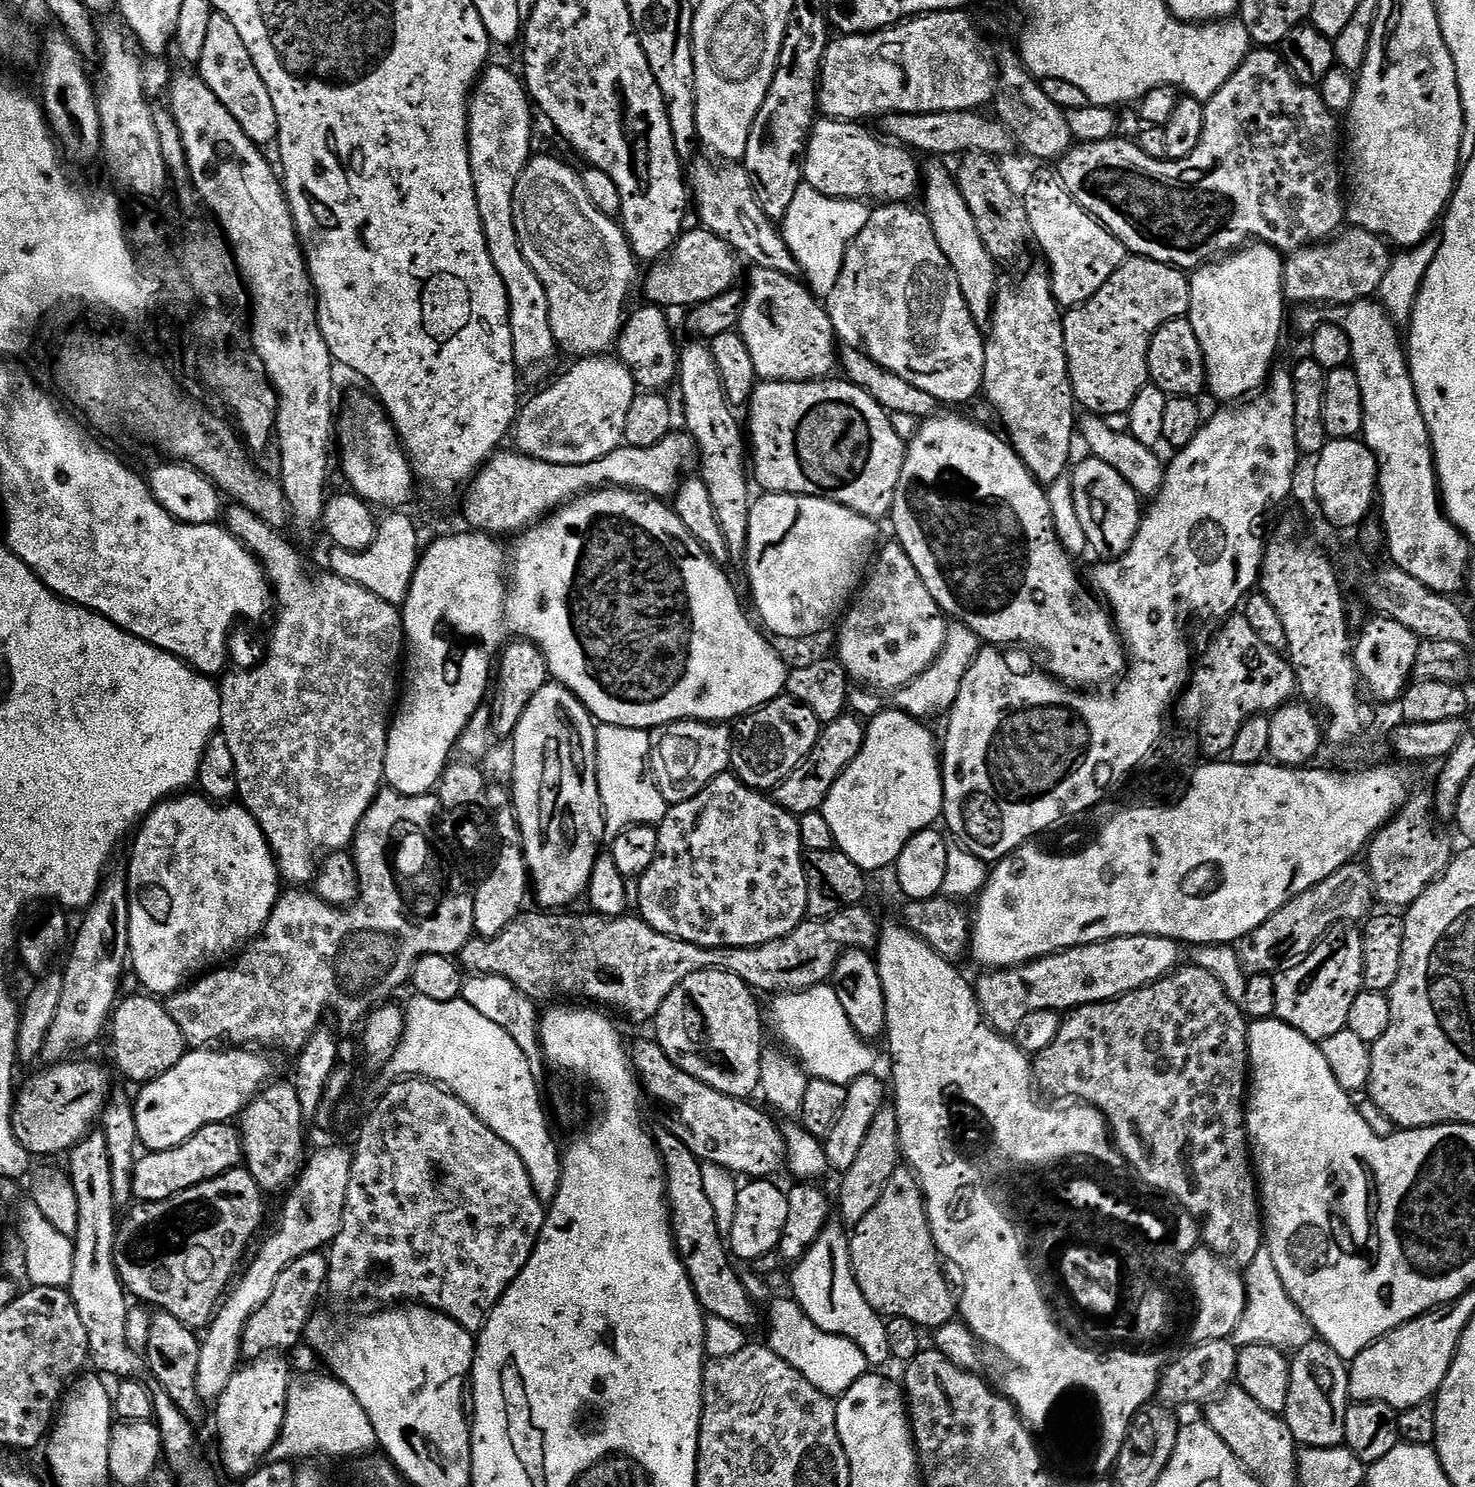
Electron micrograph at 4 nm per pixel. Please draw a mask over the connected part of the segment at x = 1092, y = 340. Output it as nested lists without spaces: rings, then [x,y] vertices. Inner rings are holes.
[[[1129,255],[1120,268],[1084,304],[1067,309],[1064,318],[1064,349],[1072,392],[1076,403],[1085,413],[1096,418],[1123,416],[1131,413],[1132,404],[1143,388],[1149,387],[1148,347],[1154,334],[1166,322],[1187,317],[1190,306],[1189,277],[1173,264],[1163,264],[1145,256]]]

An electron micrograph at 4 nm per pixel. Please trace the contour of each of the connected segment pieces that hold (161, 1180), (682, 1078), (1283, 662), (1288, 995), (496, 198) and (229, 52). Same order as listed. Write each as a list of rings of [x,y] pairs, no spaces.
[[[235,1123],[207,1124],[198,1130],[182,1146],[174,1146],[161,1152],[145,1151],[135,1161],[133,1170],[133,1197],[146,1204],[159,1204],[190,1190],[210,1178],[218,1178],[232,1168],[241,1167],[244,1159],[240,1129]]]
[[[654,1038],[640,1040],[636,1045],[631,1045],[630,1055],[643,1091],[651,1099],[653,1096],[662,1107],[668,1108],[669,1114],[672,1115],[673,1124],[670,1124],[670,1131],[704,1164],[717,1164],[740,1178],[772,1178],[779,1168],[785,1167],[788,1155],[784,1133],[781,1125],[776,1125],[763,1107],[755,1108],[748,1100],[736,1100],[733,1096],[706,1086],[706,1082],[698,1082],[698,1078],[690,1078],[686,1070],[678,1070],[678,1066],[674,1066],[674,1062],[666,1058],[662,1046]]]
[[[1243,614],[1229,616],[1217,628],[1220,629],[1217,630],[1216,637],[1209,642],[1208,649],[1204,652],[1204,668],[1193,667],[1174,708],[1174,716],[1176,712],[1182,723],[1193,728],[1189,729],[1194,733],[1201,753],[1208,758],[1227,757],[1228,751],[1234,746],[1238,730],[1251,716],[1275,712],[1283,704],[1289,703],[1298,692],[1292,665],[1281,653],[1270,650],[1270,646],[1266,646],[1258,634],[1254,634],[1254,629],[1250,622],[1246,622]]]
[[[1337,926],[1304,957],[1275,977],[1275,1019],[1317,1042],[1345,1031],[1350,1005],[1364,987],[1361,929]]]
[[[494,64],[485,67],[476,86],[472,90],[471,96],[468,97],[468,153],[470,154],[470,174],[474,174],[474,194],[478,198],[478,214],[482,218],[482,230],[486,234],[486,246],[490,250],[490,262],[494,262],[494,270],[498,270],[498,278],[502,278],[502,282],[506,286],[506,294],[508,295],[508,305],[510,306],[510,334],[514,342],[514,362],[517,369],[528,380],[540,380],[544,376],[543,364],[551,358],[555,352],[558,352],[558,345],[552,327],[550,326],[550,302],[546,298],[546,290],[542,286],[542,282],[538,282],[538,274],[534,274],[534,270],[530,266],[530,262],[526,262],[526,258],[522,254],[522,246],[518,242],[518,230],[514,226],[514,186],[518,186],[518,178],[522,174],[522,170],[528,165],[530,157],[533,155],[532,149],[532,112],[534,116],[534,105],[528,95],[528,89],[524,86],[521,77],[510,72],[502,66],[494,66]]]
[[[219,14],[210,18],[198,75],[206,82],[206,86],[210,86],[210,90],[214,90],[218,102],[222,102],[222,106],[234,114],[234,122],[246,130],[246,138],[261,146],[277,143],[278,114],[274,110],[274,102],[270,102],[270,90],[266,90],[266,82],[262,82],[262,74],[258,74],[258,66],[254,66],[254,58],[250,58],[250,50],[246,50],[246,42],[242,42],[230,18]]]

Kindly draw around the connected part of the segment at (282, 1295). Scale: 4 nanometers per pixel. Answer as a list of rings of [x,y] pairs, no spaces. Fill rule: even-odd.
[[[323,1251],[302,1254],[282,1274],[278,1274],[278,1282],[274,1282],[274,1290],[262,1306],[246,1322],[246,1330],[242,1334],[242,1353],[245,1357],[255,1358],[272,1353],[288,1354],[299,1340],[305,1339],[308,1324],[317,1315],[316,1303],[320,1295],[325,1295],[328,1282],[328,1258]]]

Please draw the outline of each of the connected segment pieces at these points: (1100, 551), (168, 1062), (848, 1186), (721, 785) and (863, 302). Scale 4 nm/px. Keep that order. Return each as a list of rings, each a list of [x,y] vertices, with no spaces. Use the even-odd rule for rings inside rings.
[[[1087,458],[1070,472],[1073,488],[1074,508],[1088,539],[1088,548],[1096,551],[1100,558],[1115,558],[1126,552],[1140,525],[1142,500],[1128,485],[1126,478],[1106,466],[1106,462]]]
[[[125,995],[110,1017],[112,1054],[116,1058],[116,1064],[126,1079],[137,1080],[137,1085],[140,1086],[166,1074],[166,1070],[175,1066],[186,1051],[182,1030],[178,1030],[178,1022],[170,1018],[167,1007],[157,997],[143,995]]]
[[[885,1106],[874,1114],[874,1122],[870,1122],[870,1130],[866,1130],[866,1139],[862,1142],[862,1150],[858,1150],[858,1158],[854,1158],[854,1166],[846,1170],[840,1177],[840,1204],[838,1200],[838,1216],[845,1225],[855,1226],[866,1218],[870,1210],[882,1198],[884,1187],[890,1182],[896,1169],[901,1167],[900,1131],[896,1109]]]
[[[731,771],[723,772],[718,778],[714,778],[707,786],[704,787],[698,794],[694,794],[694,798],[690,798],[681,804],[673,804],[668,809],[668,813],[664,815],[664,820],[658,826],[658,854],[654,854],[654,862],[650,862],[650,870],[646,870],[638,878],[637,886],[634,888],[634,904],[638,909],[640,919],[646,921],[650,926],[654,926],[654,930],[658,930],[658,934],[670,934],[670,938],[678,938],[682,942],[694,942],[694,946],[699,948],[753,948],[754,946],[762,946],[766,942],[774,942],[774,938],[782,938],[786,934],[790,934],[790,930],[794,930],[808,916],[808,887],[806,886],[806,853],[802,842],[800,841],[800,822],[797,817],[780,804],[776,803],[771,795],[765,794],[763,791],[746,787],[740,779]]]
[[[888,202],[871,213],[866,222],[866,226],[858,235],[852,239],[852,245],[848,248],[848,253],[842,266],[842,274],[838,274],[838,286],[834,286],[834,291],[829,294],[826,301],[828,317],[832,323],[832,328],[836,332],[836,339],[841,345],[849,348],[856,348],[866,355],[878,366],[898,374],[898,378],[906,378],[918,390],[926,390],[926,394],[933,396],[941,405],[944,404],[964,404],[967,400],[972,400],[975,396],[981,395],[984,387],[984,363],[986,354],[984,353],[985,333],[981,325],[974,322],[970,314],[970,308],[966,306],[966,298],[962,298],[962,289],[958,286],[958,274],[954,274],[954,266],[946,262],[946,254],[942,254],[942,246],[938,246],[938,238],[934,238],[934,230],[928,221],[927,212],[908,202]]]

